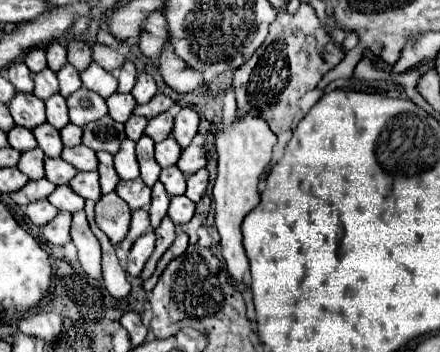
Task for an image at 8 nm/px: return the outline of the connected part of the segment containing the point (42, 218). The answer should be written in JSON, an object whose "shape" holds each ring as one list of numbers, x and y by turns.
{"shape":[[47,199,39,201,39,203,29,203,25,207,25,215,37,225,37,227,43,227,47,223,51,223,51,219,55,219,59,211,55,207,51,207,51,203]]}

